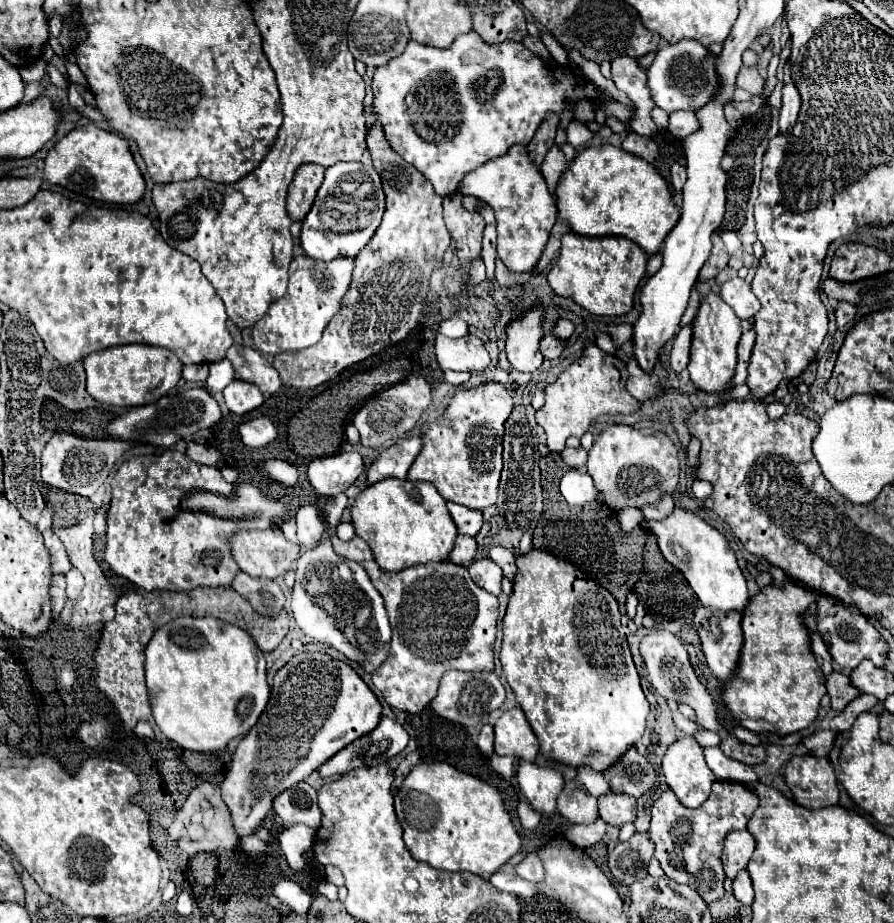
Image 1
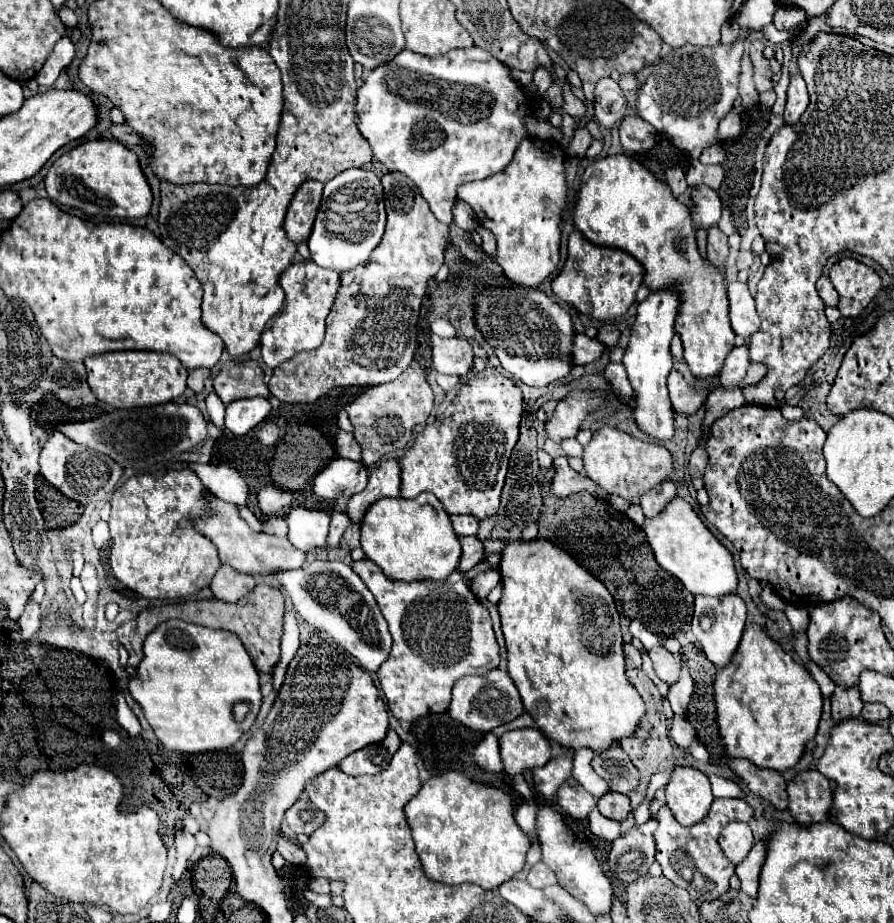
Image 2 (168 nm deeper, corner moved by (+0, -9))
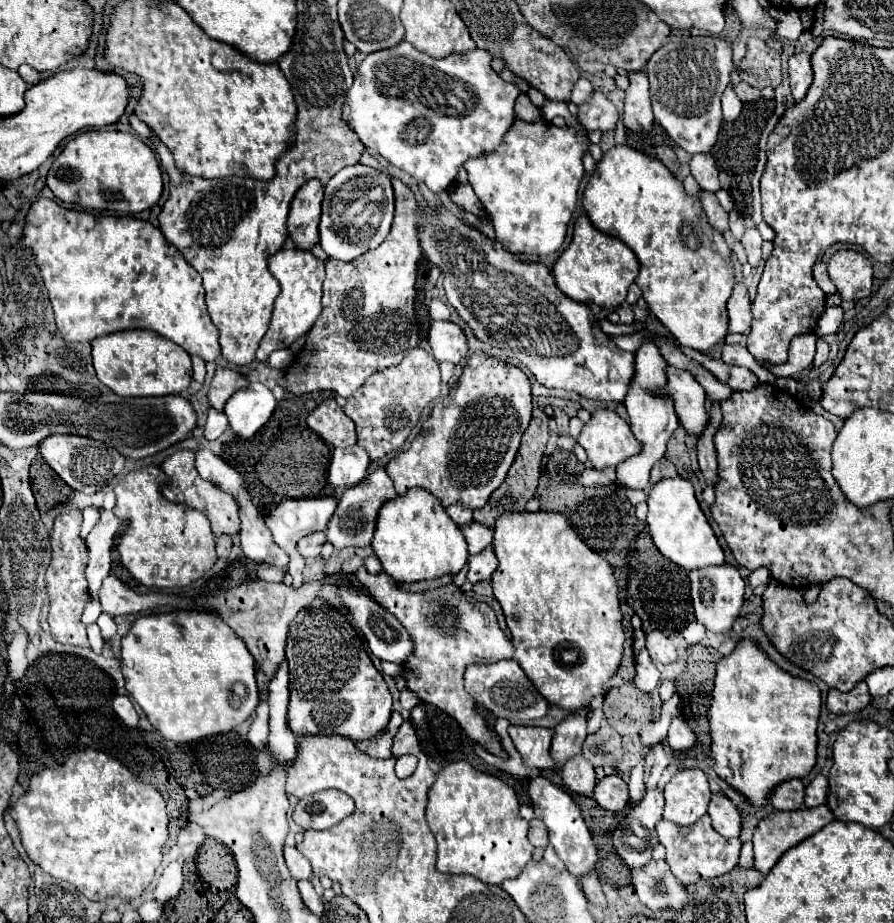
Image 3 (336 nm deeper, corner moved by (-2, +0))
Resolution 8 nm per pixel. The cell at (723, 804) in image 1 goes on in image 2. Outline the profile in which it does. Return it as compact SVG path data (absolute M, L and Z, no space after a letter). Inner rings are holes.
M713 799L709 815L691 827L681 827L677 819L673 819L673 813L669 811L667 805L659 809L655 815L659 827L655 831L655 843L657 843L657 863L663 867L663 875L673 881L677 887L683 887L691 893L691 897L701 897L695 899L695 903L703 901L713 901L719 899L723 893L729 891L729 877L735 873L733 863L723 855L719 849L717 837L721 829L733 821L741 821L741 815L753 815L753 807L743 801L743 799Z

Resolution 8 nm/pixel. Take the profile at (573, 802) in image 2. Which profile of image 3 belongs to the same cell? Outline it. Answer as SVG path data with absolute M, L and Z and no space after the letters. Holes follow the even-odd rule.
M583 756L571 758L571 762L567 762L567 766L563 766L561 778L571 792L577 792L581 796L593 796L593 788L597 784L595 770L593 770L591 762L587 762Z

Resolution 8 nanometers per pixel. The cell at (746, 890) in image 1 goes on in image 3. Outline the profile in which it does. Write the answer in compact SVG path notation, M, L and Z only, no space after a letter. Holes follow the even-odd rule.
M823 804L823 806L815 806L815 808L799 808L793 812L771 812L765 820L759 822L759 826L755 828L755 836L753 836L753 848L755 848L755 868L763 874L767 874L775 862L793 846L797 846L799 842L803 842L805 838L809 838L811 834L815 834L817 830L821 830L823 826L827 826L833 820L831 810Z

